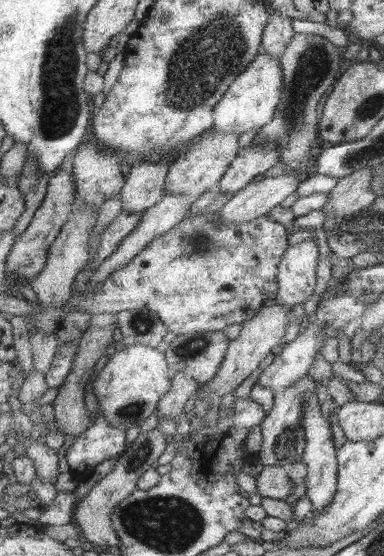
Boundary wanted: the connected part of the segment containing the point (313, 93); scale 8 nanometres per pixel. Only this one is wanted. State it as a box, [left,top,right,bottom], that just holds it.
[252,32,343,180]

